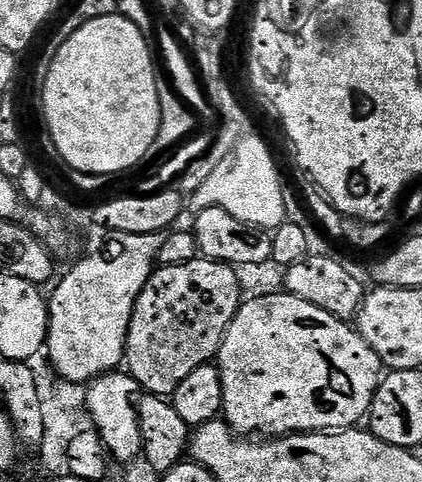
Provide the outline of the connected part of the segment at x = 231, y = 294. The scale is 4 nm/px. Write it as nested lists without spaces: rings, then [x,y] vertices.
[[[202,256],[189,264],[159,266],[154,271],[133,308],[125,357],[126,373],[139,381],[146,393],[160,396],[174,394],[177,384],[181,384],[189,372],[208,365],[218,355],[225,332],[245,301],[245,293],[239,287],[239,278],[235,274],[238,274],[236,267],[227,266],[224,262],[210,262]]]

